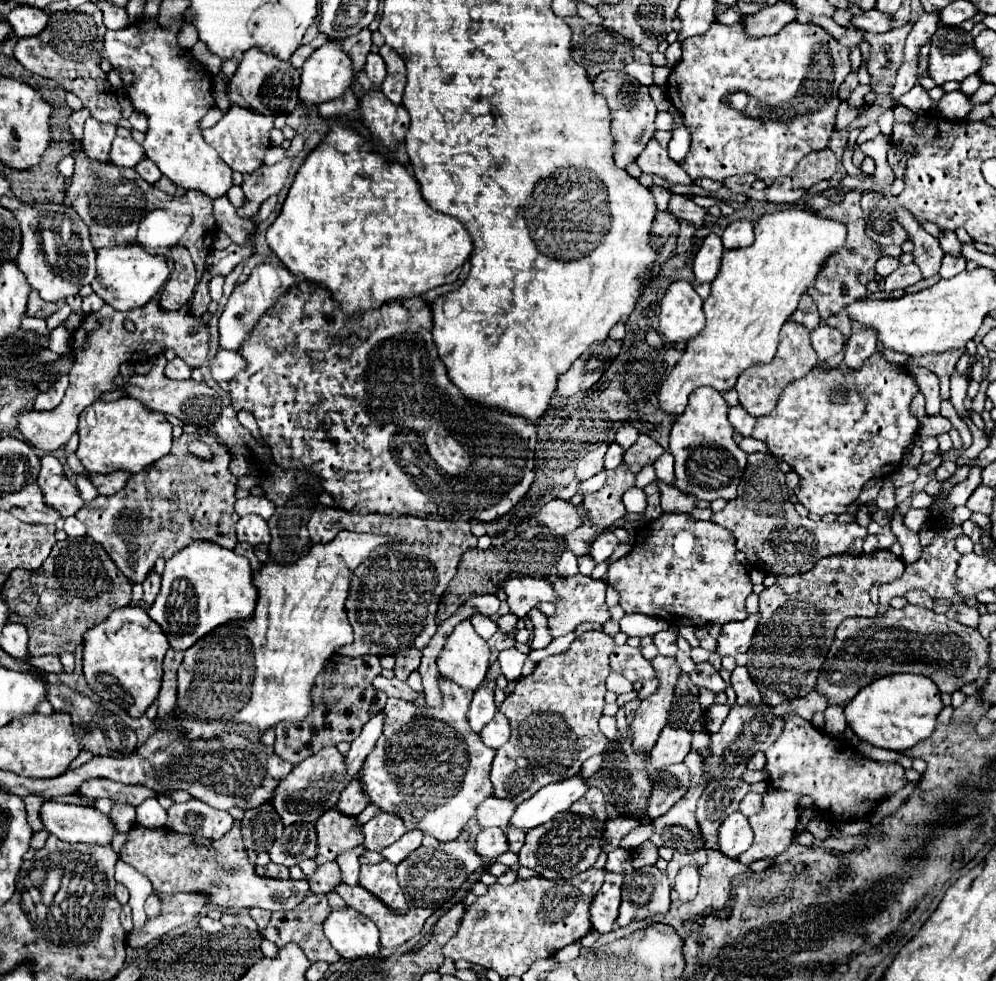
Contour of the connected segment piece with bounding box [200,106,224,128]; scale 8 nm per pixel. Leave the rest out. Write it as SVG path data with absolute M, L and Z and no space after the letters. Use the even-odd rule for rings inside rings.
M214 106L214 108L210 108L210 112L202 118L200 126L202 126L202 128L210 128L210 126L214 126L222 116L224 116L224 112L222 112L218 106Z

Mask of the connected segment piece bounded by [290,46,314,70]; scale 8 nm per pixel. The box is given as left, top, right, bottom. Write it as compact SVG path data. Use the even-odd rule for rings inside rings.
M300 46L300 48L292 54L292 58L290 58L292 66L300 70L300 68L302 68L302 64L304 64L304 60L306 60L312 52L314 52L314 48L312 48L312 46Z

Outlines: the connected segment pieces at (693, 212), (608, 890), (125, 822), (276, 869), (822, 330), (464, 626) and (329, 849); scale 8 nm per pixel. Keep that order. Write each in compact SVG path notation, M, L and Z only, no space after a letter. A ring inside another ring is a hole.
M674 194L668 208L672 210L672 214L678 218L678 220L688 220L692 222L696 228L700 228L704 224L704 218L706 218L706 208L702 206L696 206L690 198L682 196L682 194Z
M606 872L606 880L600 888L600 892L594 896L590 914L592 914L592 926L600 934L606 934L614 928L618 918L618 904L620 904L620 888L622 888L622 876Z
M122 804L118 808L112 808L110 818L114 824L120 824L120 832L128 832L134 826L134 818L136 818L136 808L130 804Z
M270 862L268 866L256 866L256 874L268 876L268 878L288 878L288 868Z
M824 324L812 332L812 346L814 346L820 362L838 354L842 350L842 344L844 344L844 338L836 328L830 328Z
M464 620L448 636L436 664L442 678L476 690L486 678L488 660L490 648L486 640L476 634L470 620Z
M330 808L318 822L318 856L316 862L324 864L336 860L336 856L344 850L352 850L362 844L362 830L358 826L356 816L340 814L336 808Z

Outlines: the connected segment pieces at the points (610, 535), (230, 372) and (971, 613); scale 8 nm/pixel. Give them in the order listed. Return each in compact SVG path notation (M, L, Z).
M606 530L606 532L602 532L598 538L596 538L596 542L592 544L592 558L596 560L596 562L604 562L604 560L608 560L610 556L612 556L612 552L614 552L614 548L618 546L618 538L616 538L616 534L612 532L612 530Z
M220 350L210 364L212 376L218 382L232 380L234 376L238 376L238 372L242 372L242 368L246 368L246 360L242 360L242 354L230 350Z
M954 604L948 612L946 612L948 618L952 620L958 620L960 624L964 626L970 626L970 628L976 628L978 626L978 620L980 620L980 612L976 608L970 608L966 604Z

